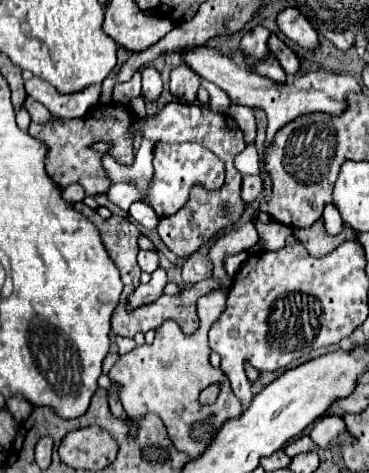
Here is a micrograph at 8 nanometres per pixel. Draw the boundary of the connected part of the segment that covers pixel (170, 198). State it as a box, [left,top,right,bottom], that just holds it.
[107,143,224,217]

